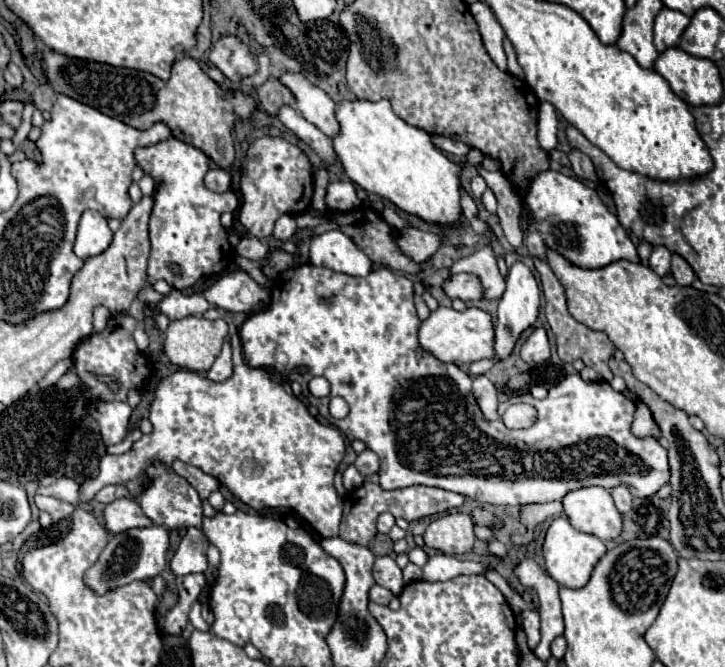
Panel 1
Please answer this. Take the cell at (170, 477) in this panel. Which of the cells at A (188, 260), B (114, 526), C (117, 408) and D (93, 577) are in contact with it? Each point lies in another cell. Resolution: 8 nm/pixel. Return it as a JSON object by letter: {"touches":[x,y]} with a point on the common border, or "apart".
{"A":"apart","B":{"touches":[143,512]},"C":"apart","D":{"touches":[161,525]}}

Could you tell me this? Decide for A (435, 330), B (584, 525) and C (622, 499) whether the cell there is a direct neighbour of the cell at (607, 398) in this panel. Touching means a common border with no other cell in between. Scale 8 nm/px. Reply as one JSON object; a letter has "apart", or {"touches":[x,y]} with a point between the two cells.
{"A":{"touches":[431,352]},"B":{"touches":[586,487]},"C":{"touches":[625,486]}}

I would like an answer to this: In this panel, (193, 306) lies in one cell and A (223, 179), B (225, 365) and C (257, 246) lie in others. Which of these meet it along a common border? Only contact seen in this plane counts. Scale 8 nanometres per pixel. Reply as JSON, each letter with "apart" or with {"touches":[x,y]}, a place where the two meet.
{"A":"apart","B":"apart","C":"apart"}

